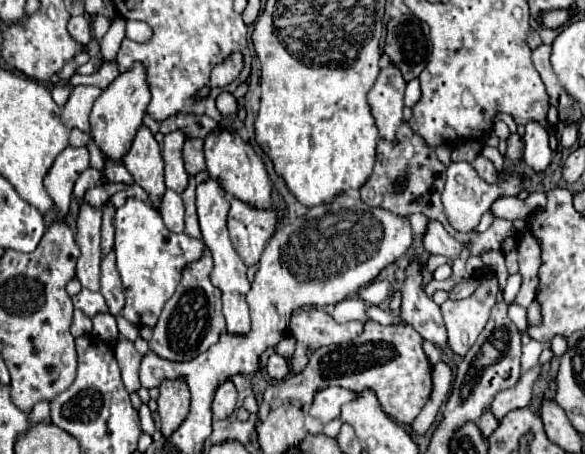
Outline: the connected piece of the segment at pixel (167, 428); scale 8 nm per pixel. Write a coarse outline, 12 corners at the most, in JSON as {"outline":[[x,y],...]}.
{"outline":[[182,379],[160,385],[162,435],[186,419],[190,391]]}

